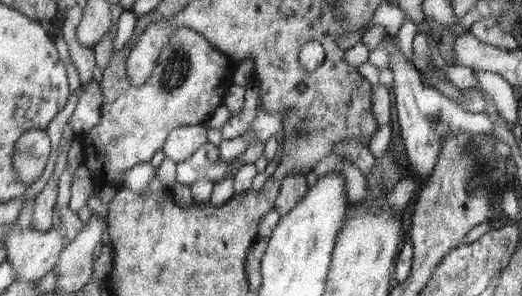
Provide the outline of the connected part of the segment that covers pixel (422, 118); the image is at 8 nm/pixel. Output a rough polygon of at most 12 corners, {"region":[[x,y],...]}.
{"region":[[399,47],[389,67],[406,155],[429,181],[455,132],[495,121],[423,81]]}

